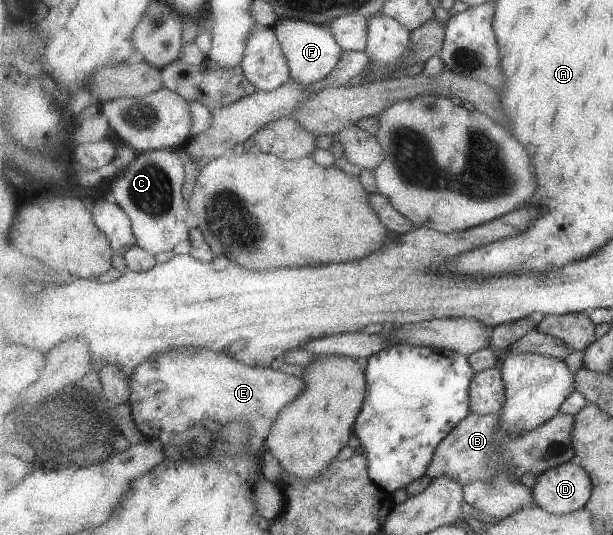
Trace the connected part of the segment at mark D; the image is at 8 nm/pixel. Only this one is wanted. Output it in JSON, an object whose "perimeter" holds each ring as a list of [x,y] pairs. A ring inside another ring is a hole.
{"perimeter":[[[576,460],[542,472],[533,486],[536,505],[554,514],[568,514],[586,507],[593,490],[589,472]]]}

